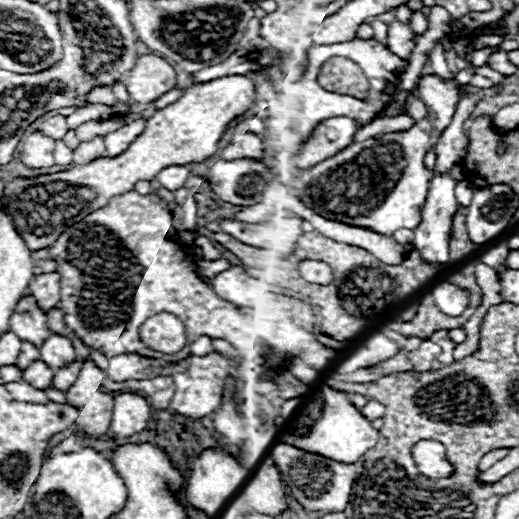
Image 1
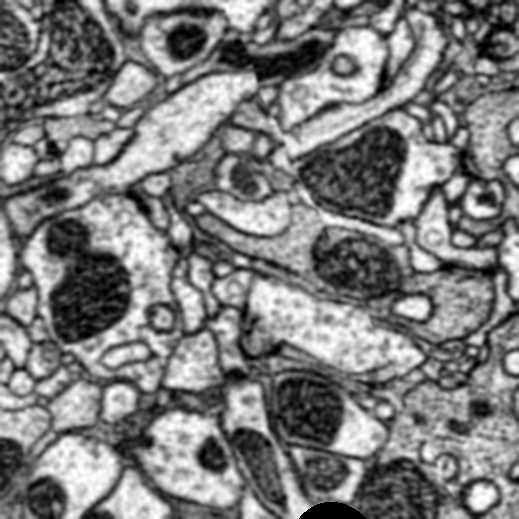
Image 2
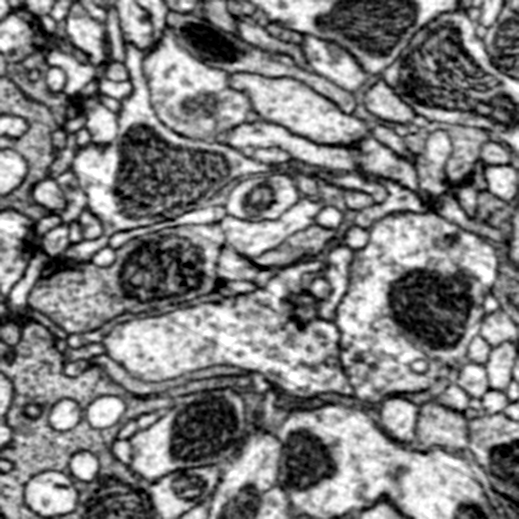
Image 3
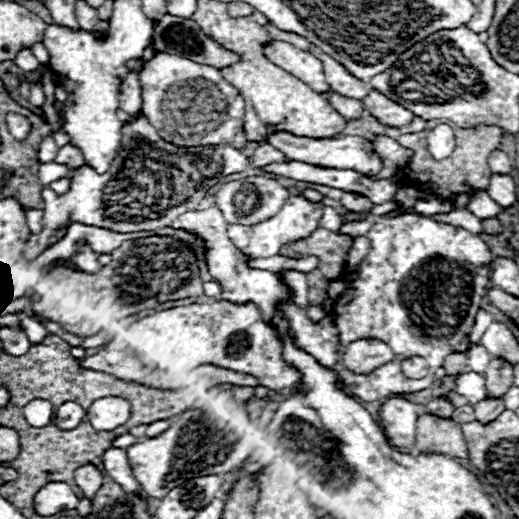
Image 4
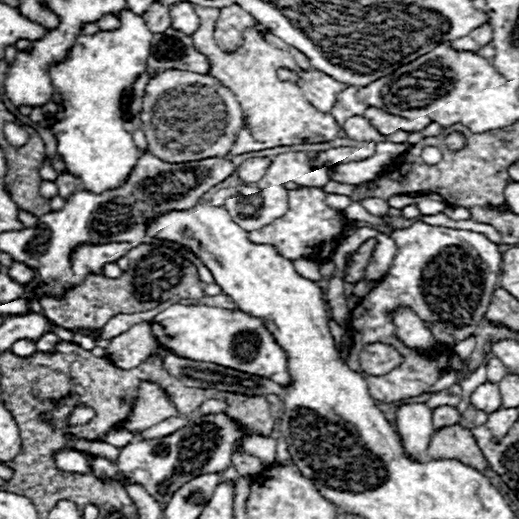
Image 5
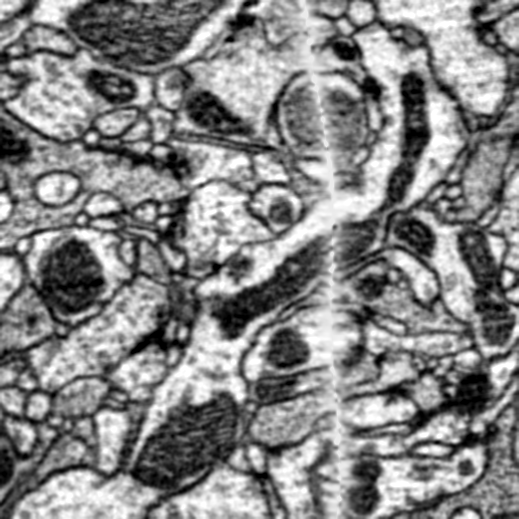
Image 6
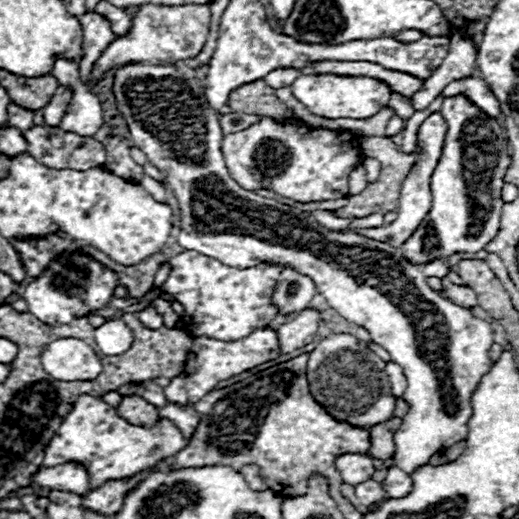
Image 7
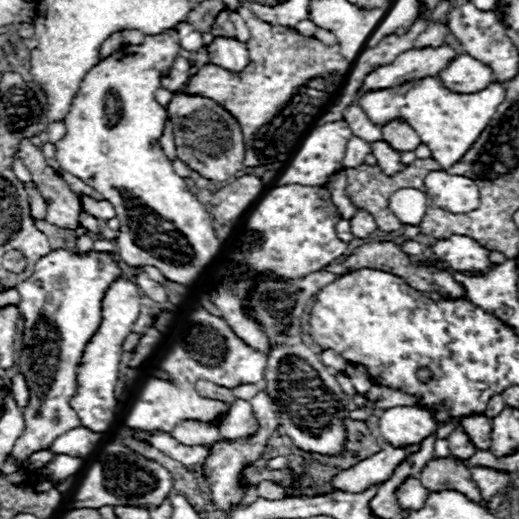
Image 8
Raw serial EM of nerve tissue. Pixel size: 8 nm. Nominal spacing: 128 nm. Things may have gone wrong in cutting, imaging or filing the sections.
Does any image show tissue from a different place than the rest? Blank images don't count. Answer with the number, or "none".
none

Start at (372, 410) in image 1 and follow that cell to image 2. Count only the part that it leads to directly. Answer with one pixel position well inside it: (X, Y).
(383, 411)

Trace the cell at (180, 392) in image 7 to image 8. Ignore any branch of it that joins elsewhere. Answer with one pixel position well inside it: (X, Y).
(356, 154)

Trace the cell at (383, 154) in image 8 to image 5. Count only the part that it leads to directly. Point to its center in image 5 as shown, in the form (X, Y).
(360, 129)

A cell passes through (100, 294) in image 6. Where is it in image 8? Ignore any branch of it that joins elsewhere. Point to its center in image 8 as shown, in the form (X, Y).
(462, 253)

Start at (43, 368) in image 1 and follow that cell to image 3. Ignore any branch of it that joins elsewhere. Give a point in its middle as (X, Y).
(494, 402)

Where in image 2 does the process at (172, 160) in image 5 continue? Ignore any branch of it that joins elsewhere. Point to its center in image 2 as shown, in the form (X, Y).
(299, 99)

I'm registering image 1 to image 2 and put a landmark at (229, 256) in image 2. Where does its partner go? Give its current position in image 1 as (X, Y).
(238, 276)

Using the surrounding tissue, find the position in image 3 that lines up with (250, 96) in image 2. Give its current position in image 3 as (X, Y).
(263, 105)

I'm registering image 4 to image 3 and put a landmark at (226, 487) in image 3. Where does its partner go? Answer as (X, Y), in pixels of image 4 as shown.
(231, 490)

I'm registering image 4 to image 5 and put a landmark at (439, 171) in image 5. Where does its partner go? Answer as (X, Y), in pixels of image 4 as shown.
(428, 172)

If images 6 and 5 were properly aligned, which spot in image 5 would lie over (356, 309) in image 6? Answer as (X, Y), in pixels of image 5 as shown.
(168, 300)

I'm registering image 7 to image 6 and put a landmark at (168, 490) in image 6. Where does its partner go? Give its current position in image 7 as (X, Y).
(126, 46)

